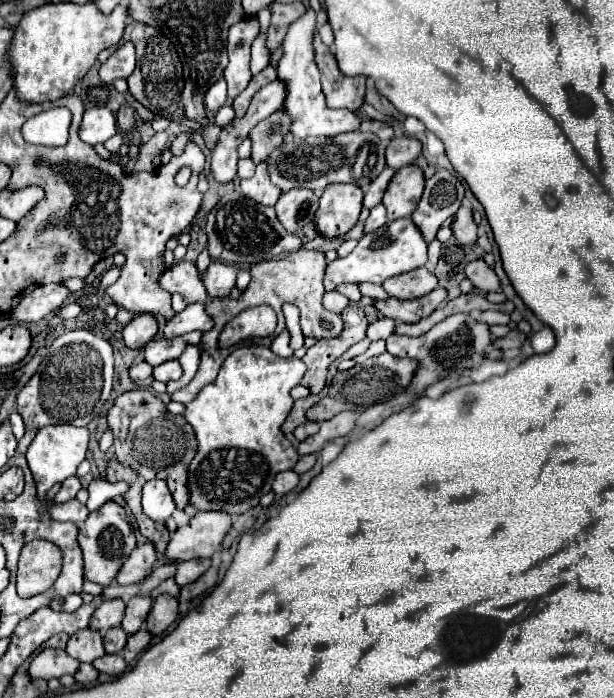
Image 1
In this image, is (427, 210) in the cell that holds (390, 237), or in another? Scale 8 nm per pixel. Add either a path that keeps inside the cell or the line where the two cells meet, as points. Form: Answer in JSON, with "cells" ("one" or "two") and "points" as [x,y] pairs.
{"cells":"two","points":[[411,217],[411,220],[421,231],[428,245]]}

